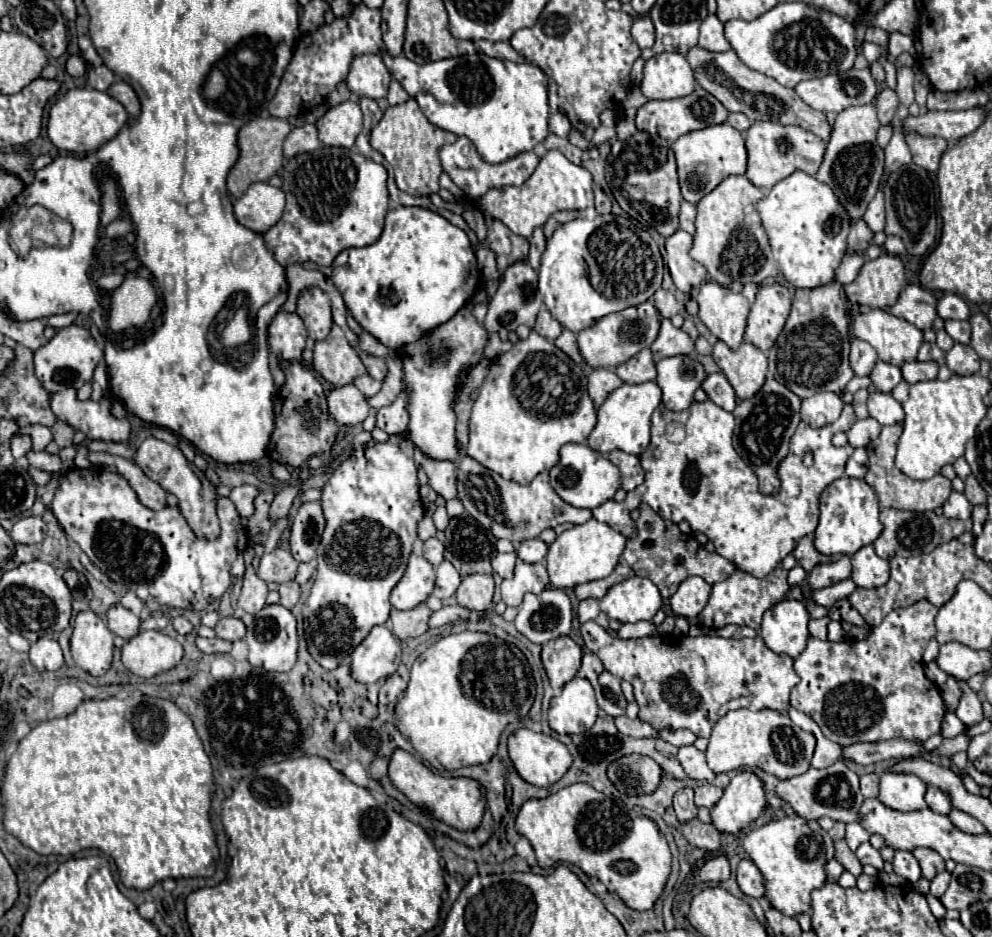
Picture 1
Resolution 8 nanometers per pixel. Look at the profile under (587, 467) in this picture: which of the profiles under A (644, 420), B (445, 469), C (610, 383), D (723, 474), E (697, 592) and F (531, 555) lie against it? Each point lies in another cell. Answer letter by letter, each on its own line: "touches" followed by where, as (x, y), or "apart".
A: touches (595, 449)
B: apart
C: apart
D: touches (602, 503)
E: apart
F: apart

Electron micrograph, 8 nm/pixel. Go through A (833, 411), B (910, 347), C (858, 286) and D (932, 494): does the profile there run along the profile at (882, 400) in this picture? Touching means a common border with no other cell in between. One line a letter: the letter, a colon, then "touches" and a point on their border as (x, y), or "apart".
A: apart
B: apart
C: apart
D: touches (892, 424)

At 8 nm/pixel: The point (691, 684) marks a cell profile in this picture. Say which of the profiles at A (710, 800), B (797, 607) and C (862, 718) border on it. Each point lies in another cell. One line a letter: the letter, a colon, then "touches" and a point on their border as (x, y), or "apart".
A: apart
B: touches (775, 651)
C: touches (795, 685)

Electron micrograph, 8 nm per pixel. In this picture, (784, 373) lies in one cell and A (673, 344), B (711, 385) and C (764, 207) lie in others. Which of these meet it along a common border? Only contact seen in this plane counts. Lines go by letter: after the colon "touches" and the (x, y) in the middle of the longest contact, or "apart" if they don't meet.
A: apart
B: apart
C: touches (812, 287)

